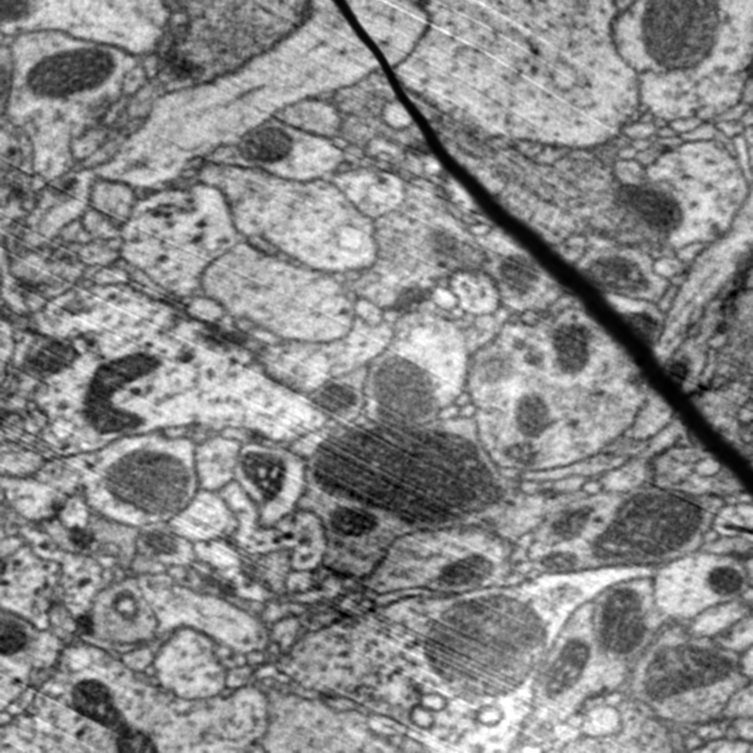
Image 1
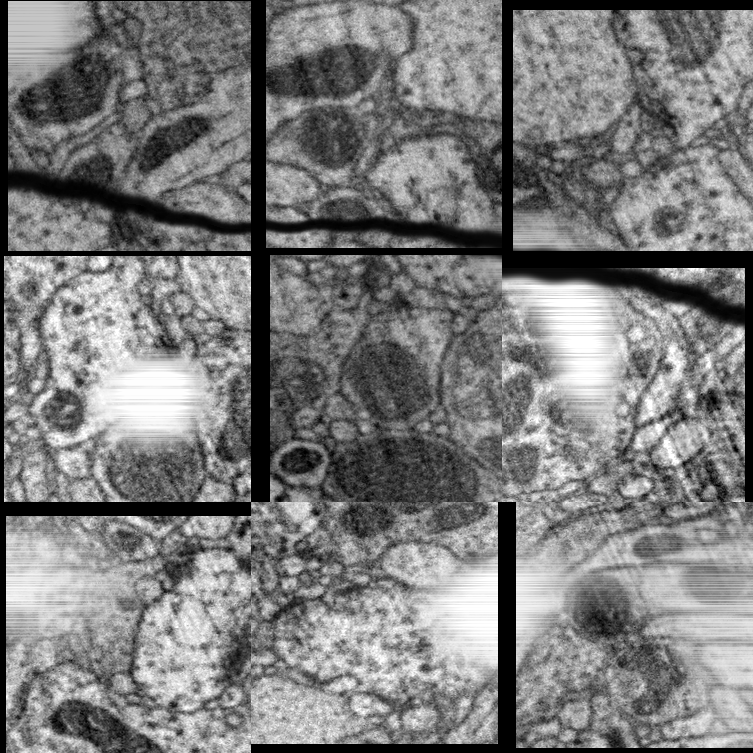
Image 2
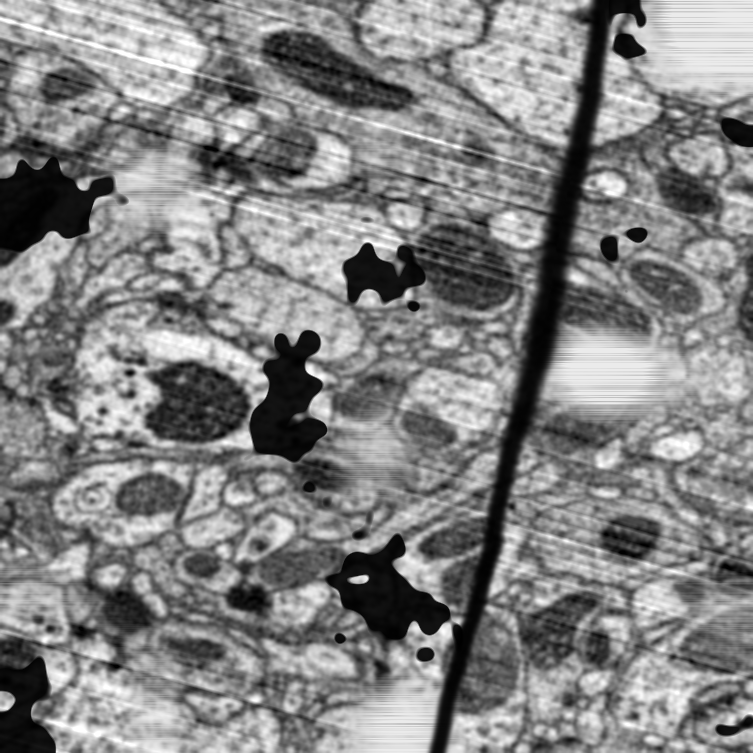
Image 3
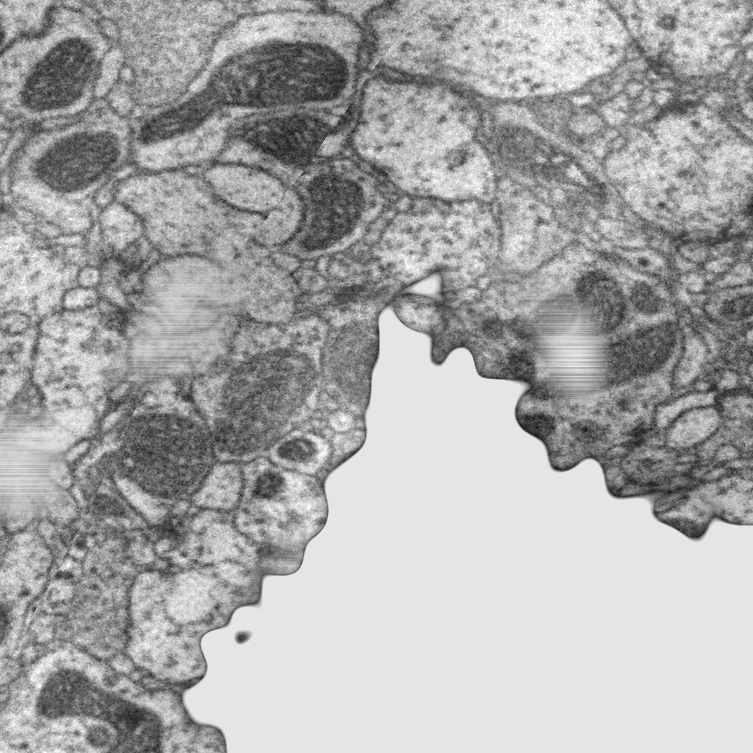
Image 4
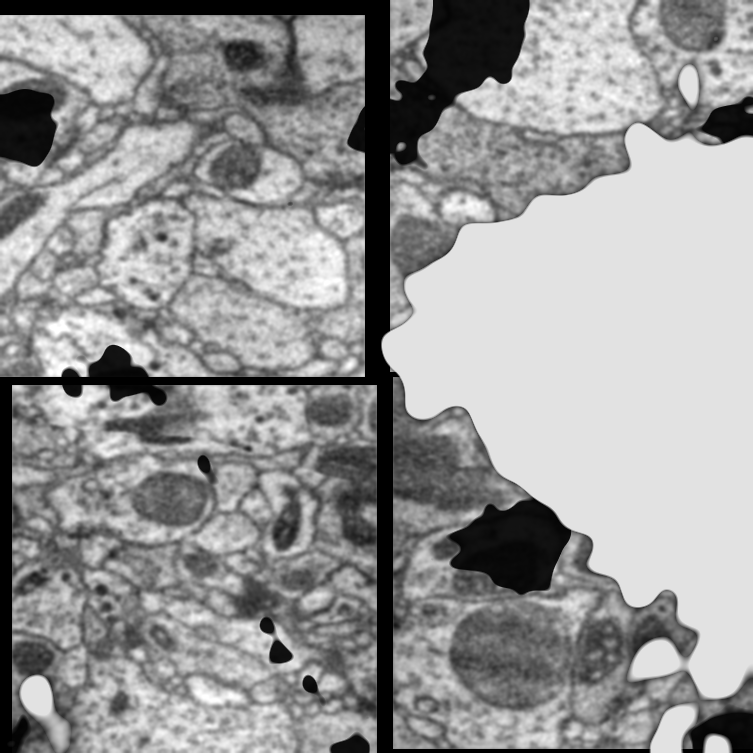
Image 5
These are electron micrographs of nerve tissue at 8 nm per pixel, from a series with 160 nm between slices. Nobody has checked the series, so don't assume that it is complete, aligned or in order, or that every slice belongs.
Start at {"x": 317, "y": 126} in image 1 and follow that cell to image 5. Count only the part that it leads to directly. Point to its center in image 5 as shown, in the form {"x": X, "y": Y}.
{"x": 242, "y": 128}

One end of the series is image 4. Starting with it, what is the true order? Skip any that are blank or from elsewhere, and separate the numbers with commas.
4, 2, 1, 5, 3

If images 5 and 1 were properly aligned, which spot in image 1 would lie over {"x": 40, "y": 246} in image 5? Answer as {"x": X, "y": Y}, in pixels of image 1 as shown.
{"x": 74, "y": 228}

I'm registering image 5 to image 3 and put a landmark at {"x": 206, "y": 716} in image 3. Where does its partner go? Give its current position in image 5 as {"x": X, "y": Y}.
{"x": 220, "y": 723}

